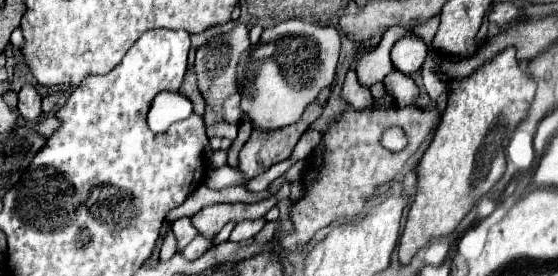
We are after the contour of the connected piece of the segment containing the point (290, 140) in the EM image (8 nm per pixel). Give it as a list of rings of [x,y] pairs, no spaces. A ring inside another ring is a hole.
[[[305,110],[295,124],[281,130],[263,132],[261,128],[255,128],[239,154],[239,170],[243,170],[245,178],[251,180],[265,172],[271,164],[289,158],[301,134],[319,118],[319,114],[321,110]]]

